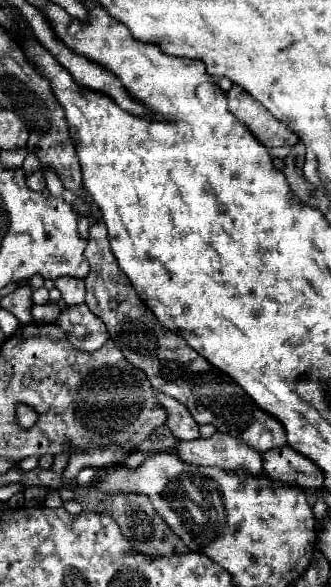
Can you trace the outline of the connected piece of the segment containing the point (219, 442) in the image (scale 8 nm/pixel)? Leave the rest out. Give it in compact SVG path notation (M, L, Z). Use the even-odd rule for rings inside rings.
M215 433L211 439L177 441L175 453L191 465L215 465L225 471L243 467L249 473L263 473L261 453L223 433Z

